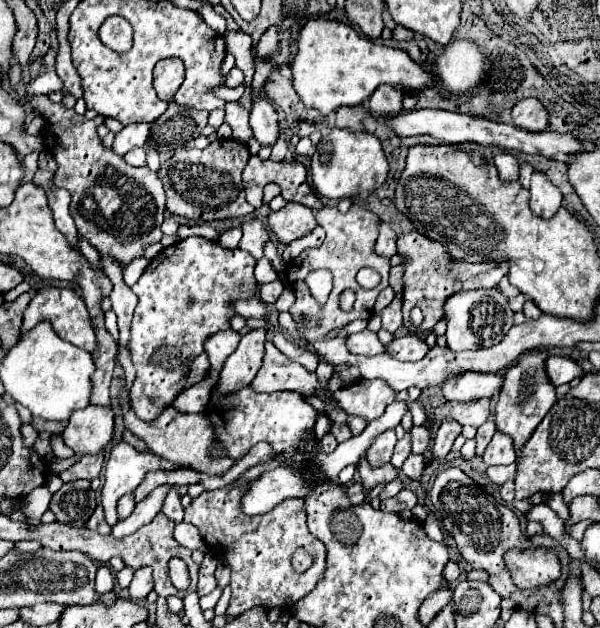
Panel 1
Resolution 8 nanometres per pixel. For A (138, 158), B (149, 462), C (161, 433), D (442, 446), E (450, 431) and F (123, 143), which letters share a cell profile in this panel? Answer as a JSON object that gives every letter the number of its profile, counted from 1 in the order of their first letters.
{"A":1,"B":2,"C":3,"D":4,"E":4,"F":5}

